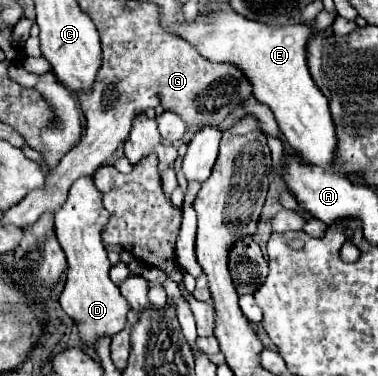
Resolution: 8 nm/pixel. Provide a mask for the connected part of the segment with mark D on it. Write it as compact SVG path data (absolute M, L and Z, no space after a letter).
M90 176L78 178L68 192L68 200L54 214L54 232L68 260L68 276L60 294L60 306L78 322L82 340L92 346L98 336L112 336L120 332L124 328L126 314L130 312L128 302L108 276L110 262L102 244L104 224L108 224L108 210L104 210L100 190L96 190L96 184Z

